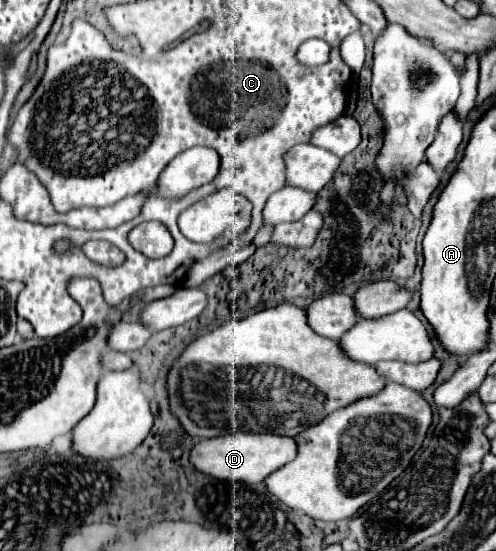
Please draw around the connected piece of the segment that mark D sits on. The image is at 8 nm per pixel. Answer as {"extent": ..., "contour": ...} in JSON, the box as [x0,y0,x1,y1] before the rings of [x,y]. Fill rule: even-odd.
{"extent":[190,433,296,483],"contour":[[[230,433],[224,437],[202,439],[190,451],[190,463],[200,471],[220,481],[244,481],[260,483],[278,467],[290,463],[296,457],[296,443],[292,437],[274,433]]]}

